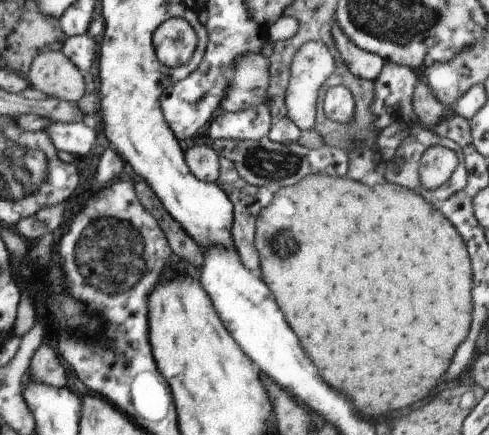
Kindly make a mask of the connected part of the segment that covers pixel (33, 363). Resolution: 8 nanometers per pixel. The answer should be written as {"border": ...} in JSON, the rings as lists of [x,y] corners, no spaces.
{"border":[[[41,344],[33,352],[23,381],[26,378],[29,378],[33,384],[45,384],[55,388],[61,388],[61,384],[65,384],[65,370],[61,376],[59,357],[49,344]]]}

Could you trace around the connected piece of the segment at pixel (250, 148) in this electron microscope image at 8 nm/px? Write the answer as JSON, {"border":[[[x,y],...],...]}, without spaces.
{"border":[[[263,136],[257,140],[215,139],[211,140],[210,147],[218,156],[231,160],[237,174],[247,184],[267,187],[273,194],[280,188],[296,184],[309,173],[343,176],[348,170],[347,153],[339,148],[326,145],[311,150],[301,146],[298,142],[280,144],[271,142],[267,136]]]}

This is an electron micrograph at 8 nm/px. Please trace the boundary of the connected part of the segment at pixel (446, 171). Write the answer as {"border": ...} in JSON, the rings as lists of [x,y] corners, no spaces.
{"border":[[[442,146],[427,148],[419,159],[417,174],[419,186],[423,190],[435,190],[444,185],[451,173],[457,168],[457,157],[454,152]]]}

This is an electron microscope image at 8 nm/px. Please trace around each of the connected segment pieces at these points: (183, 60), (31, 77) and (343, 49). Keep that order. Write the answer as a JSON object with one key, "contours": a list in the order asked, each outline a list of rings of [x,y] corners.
{"contours":[[[[171,17],[153,31],[152,45],[165,68],[179,68],[189,62],[196,46],[196,32],[186,20]]],[[[46,50],[40,52],[35,59],[32,59],[31,66],[24,75],[29,87],[44,92],[49,96],[68,102],[75,102],[75,100],[79,100],[83,96],[83,78],[81,78],[79,70],[73,66],[72,61],[61,51]]],[[[339,24],[333,26],[331,32],[333,40],[336,40],[334,53],[352,71],[353,76],[372,81],[375,80],[379,72],[381,72],[381,66],[383,66],[384,60],[375,53],[357,48],[351,40],[345,38],[345,34],[339,28]]]]}

